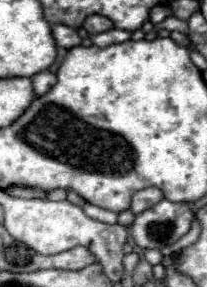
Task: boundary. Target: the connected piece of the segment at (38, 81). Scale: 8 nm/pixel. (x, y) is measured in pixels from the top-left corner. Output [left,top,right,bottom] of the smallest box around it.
[32,71,56,97]

